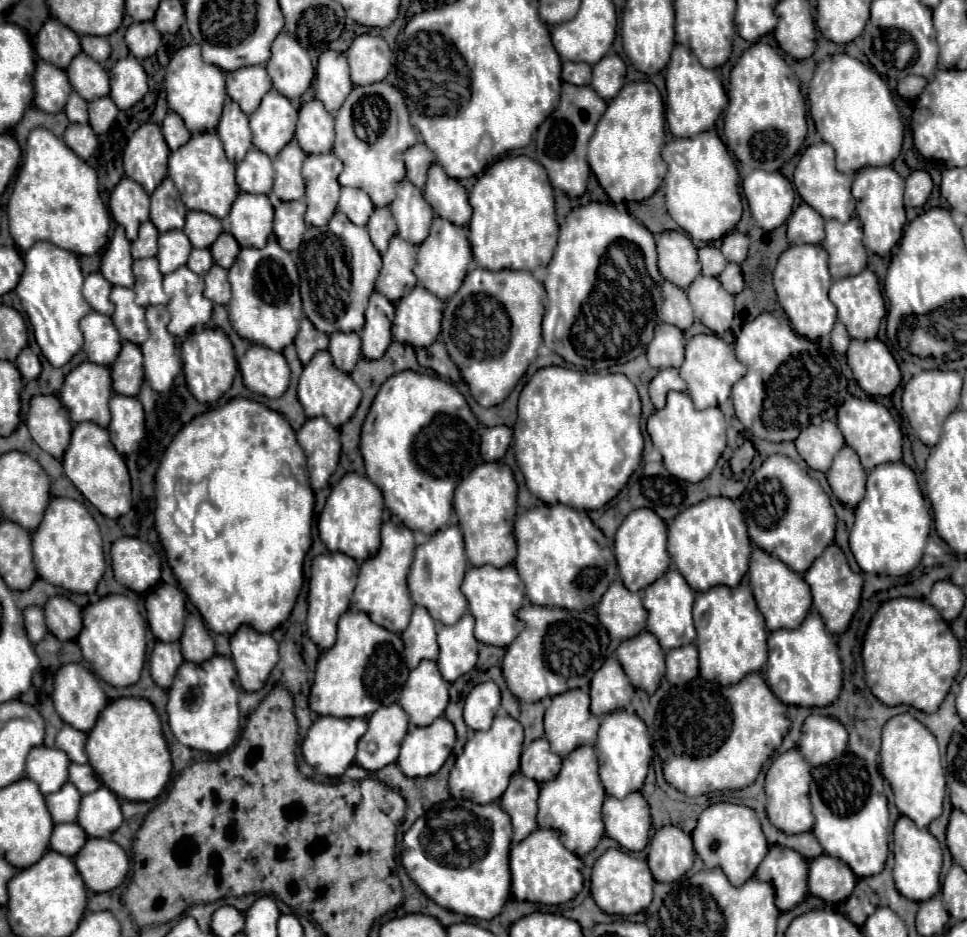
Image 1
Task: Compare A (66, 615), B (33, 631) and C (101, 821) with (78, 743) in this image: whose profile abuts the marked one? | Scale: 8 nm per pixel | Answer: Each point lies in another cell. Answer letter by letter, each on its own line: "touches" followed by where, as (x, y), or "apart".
A: apart
B: apart
C: apart

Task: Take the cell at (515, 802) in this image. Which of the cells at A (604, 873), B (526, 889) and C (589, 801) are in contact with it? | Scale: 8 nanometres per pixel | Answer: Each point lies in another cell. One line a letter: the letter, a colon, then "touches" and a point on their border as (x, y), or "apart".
A: apart
B: touches (525, 836)
C: touches (536, 804)

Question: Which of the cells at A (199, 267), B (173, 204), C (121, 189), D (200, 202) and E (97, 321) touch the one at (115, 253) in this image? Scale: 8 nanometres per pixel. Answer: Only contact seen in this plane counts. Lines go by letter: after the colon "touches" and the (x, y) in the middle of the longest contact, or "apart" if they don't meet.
A: apart
B: apart
C: touches (124, 231)
D: apart
E: apart

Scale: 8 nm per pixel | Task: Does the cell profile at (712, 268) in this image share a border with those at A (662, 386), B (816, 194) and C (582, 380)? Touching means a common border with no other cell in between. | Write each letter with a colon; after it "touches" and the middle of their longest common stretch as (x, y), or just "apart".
A: apart
B: apart
C: apart

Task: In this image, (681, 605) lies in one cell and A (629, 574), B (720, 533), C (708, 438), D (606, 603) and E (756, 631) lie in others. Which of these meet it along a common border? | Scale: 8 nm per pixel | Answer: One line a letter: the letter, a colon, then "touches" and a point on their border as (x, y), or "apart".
A: touches (658, 577)
B: touches (684, 578)
C: apart
D: touches (645, 609)
E: touches (692, 618)

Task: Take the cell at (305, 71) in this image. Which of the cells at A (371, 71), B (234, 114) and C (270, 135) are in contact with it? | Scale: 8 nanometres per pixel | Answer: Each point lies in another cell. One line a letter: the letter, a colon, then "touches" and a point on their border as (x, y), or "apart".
A: apart
B: apart
C: touches (283, 94)

